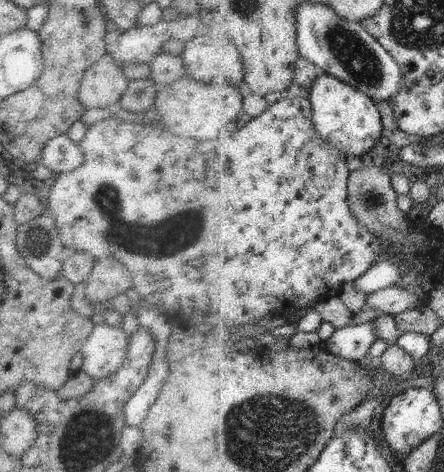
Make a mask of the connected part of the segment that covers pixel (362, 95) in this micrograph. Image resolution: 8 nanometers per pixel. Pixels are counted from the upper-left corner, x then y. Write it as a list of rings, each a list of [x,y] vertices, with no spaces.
[[[321,72],[310,97],[313,102],[318,132],[325,141],[344,150],[347,156],[352,154],[361,159],[382,142],[382,136],[384,136],[382,112],[380,112],[379,104],[363,90],[354,88],[334,75]]]

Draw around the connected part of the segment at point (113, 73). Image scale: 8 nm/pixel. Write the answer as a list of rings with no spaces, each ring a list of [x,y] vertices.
[[[111,59],[96,61],[80,81],[77,99],[86,109],[116,106],[128,87],[123,69]]]

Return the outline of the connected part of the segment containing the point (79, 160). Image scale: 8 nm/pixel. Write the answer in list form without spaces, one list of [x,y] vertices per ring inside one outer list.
[[[64,133],[51,138],[41,152],[40,162],[58,174],[78,168],[85,161],[82,149]]]

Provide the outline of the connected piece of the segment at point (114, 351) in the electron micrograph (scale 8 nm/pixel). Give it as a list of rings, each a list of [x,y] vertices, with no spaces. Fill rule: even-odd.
[[[106,322],[97,324],[82,347],[83,364],[80,370],[95,381],[117,373],[128,347],[129,339],[122,328],[112,327]]]

